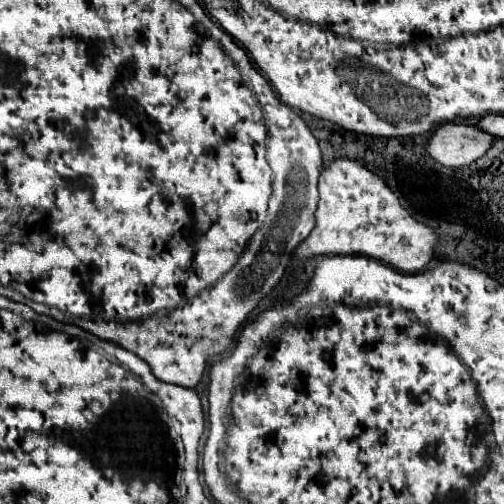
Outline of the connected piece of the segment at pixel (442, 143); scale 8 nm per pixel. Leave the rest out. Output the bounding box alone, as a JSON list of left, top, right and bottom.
[427,123,495,167]

